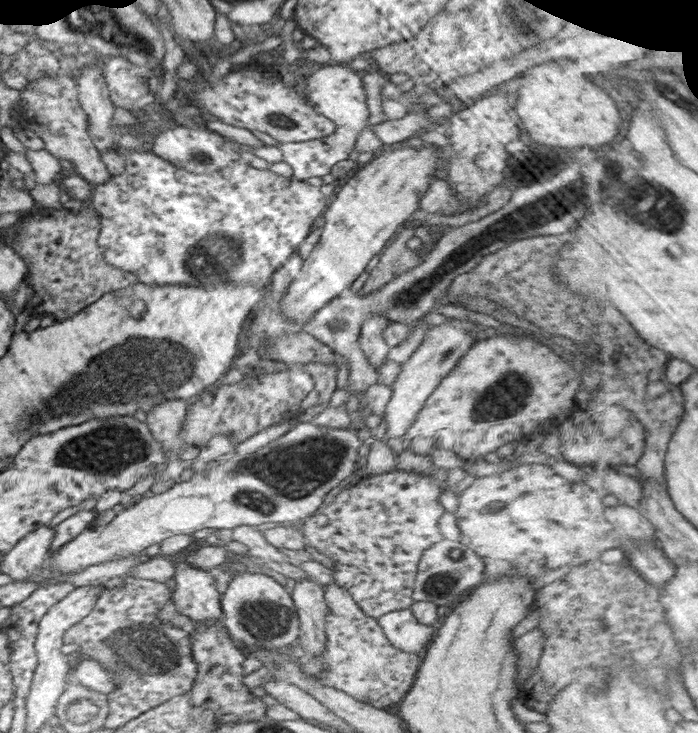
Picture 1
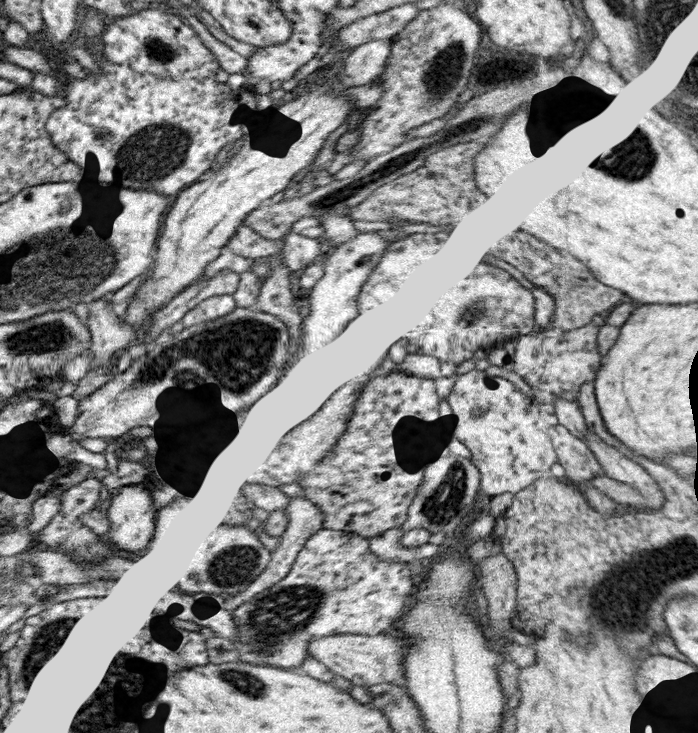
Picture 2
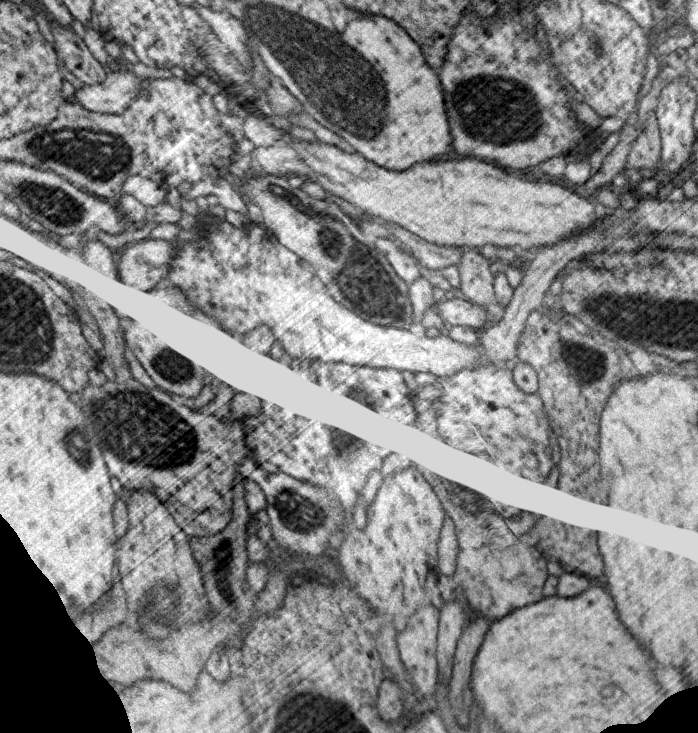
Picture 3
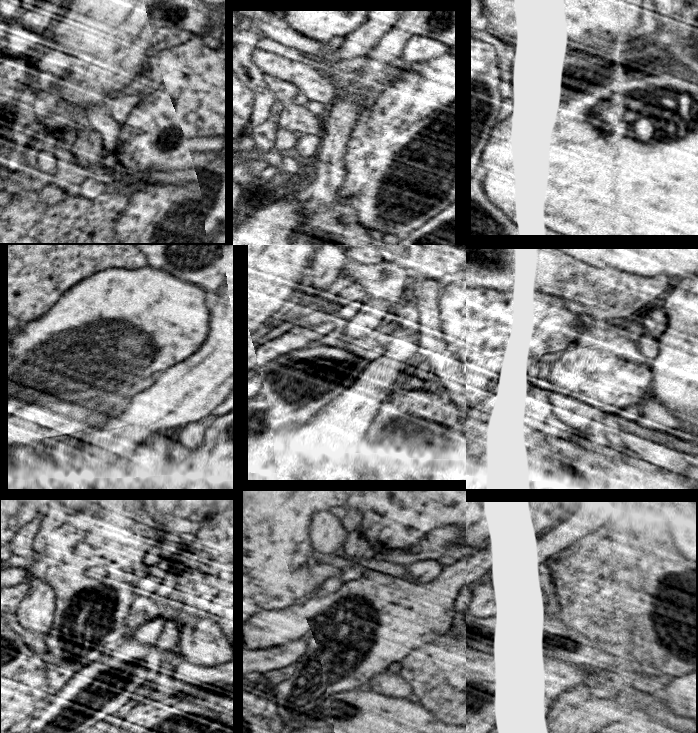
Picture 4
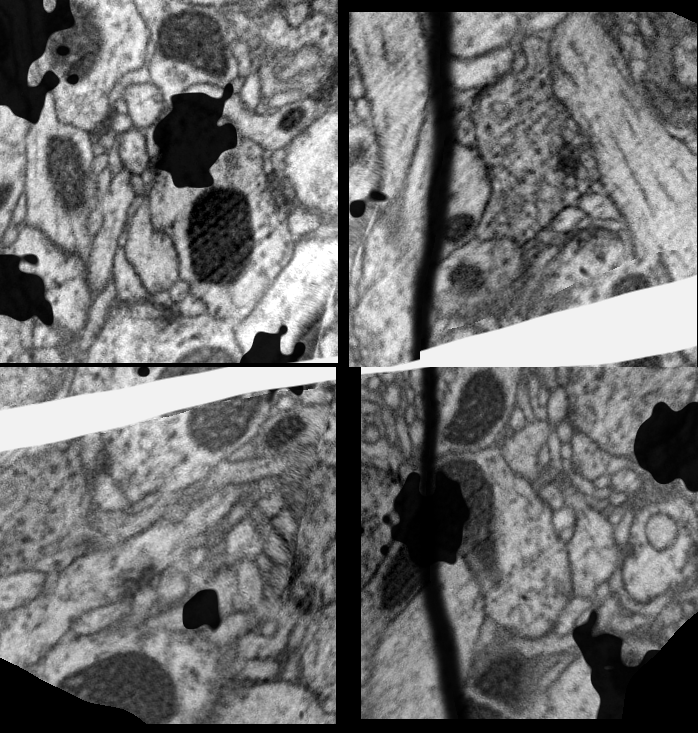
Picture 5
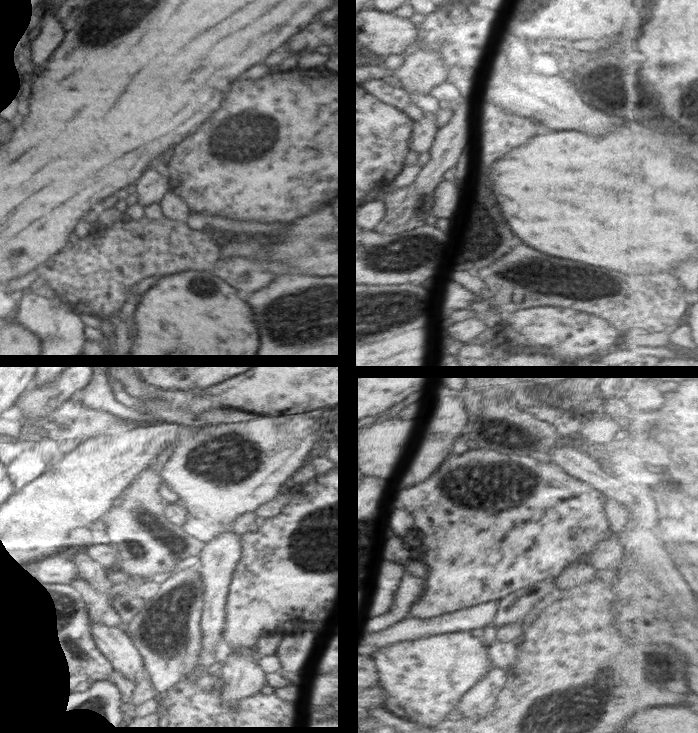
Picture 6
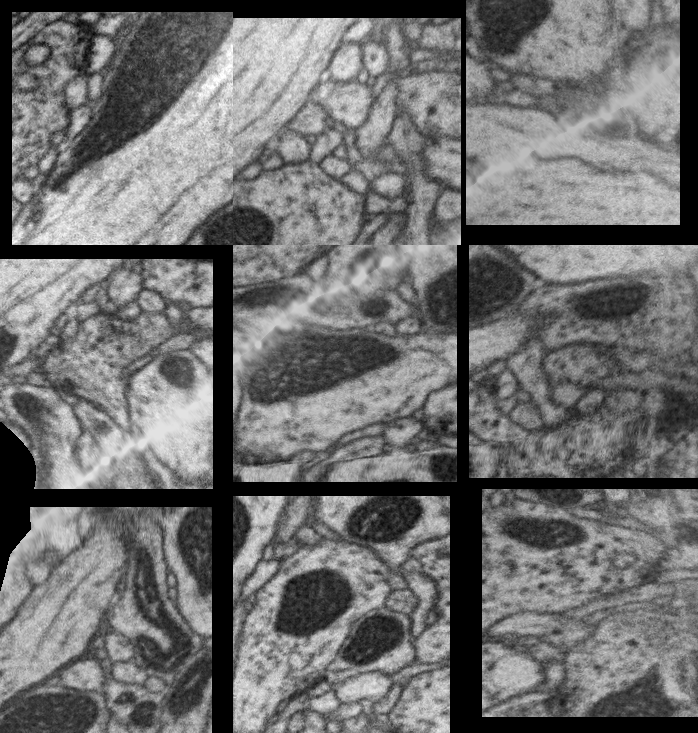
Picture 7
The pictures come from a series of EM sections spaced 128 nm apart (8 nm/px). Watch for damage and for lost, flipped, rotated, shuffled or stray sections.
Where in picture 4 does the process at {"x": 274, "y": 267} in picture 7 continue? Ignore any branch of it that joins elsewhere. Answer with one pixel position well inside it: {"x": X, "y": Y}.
{"x": 190, "y": 90}

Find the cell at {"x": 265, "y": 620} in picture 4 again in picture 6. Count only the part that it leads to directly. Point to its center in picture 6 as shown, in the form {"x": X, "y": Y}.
{"x": 296, "y": 649}

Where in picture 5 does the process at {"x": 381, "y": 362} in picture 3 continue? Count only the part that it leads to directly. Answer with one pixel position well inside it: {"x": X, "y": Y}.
{"x": 227, "y": 216}

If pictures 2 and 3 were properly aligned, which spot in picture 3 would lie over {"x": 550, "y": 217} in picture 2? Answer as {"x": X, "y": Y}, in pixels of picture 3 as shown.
{"x": 637, "y": 449}

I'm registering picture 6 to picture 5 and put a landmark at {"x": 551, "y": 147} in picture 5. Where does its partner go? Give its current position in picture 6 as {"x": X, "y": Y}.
{"x": 104, "y": 230}

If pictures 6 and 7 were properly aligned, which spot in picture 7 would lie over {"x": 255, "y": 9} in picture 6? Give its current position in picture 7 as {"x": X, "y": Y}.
{"x": 248, "y": 100}

